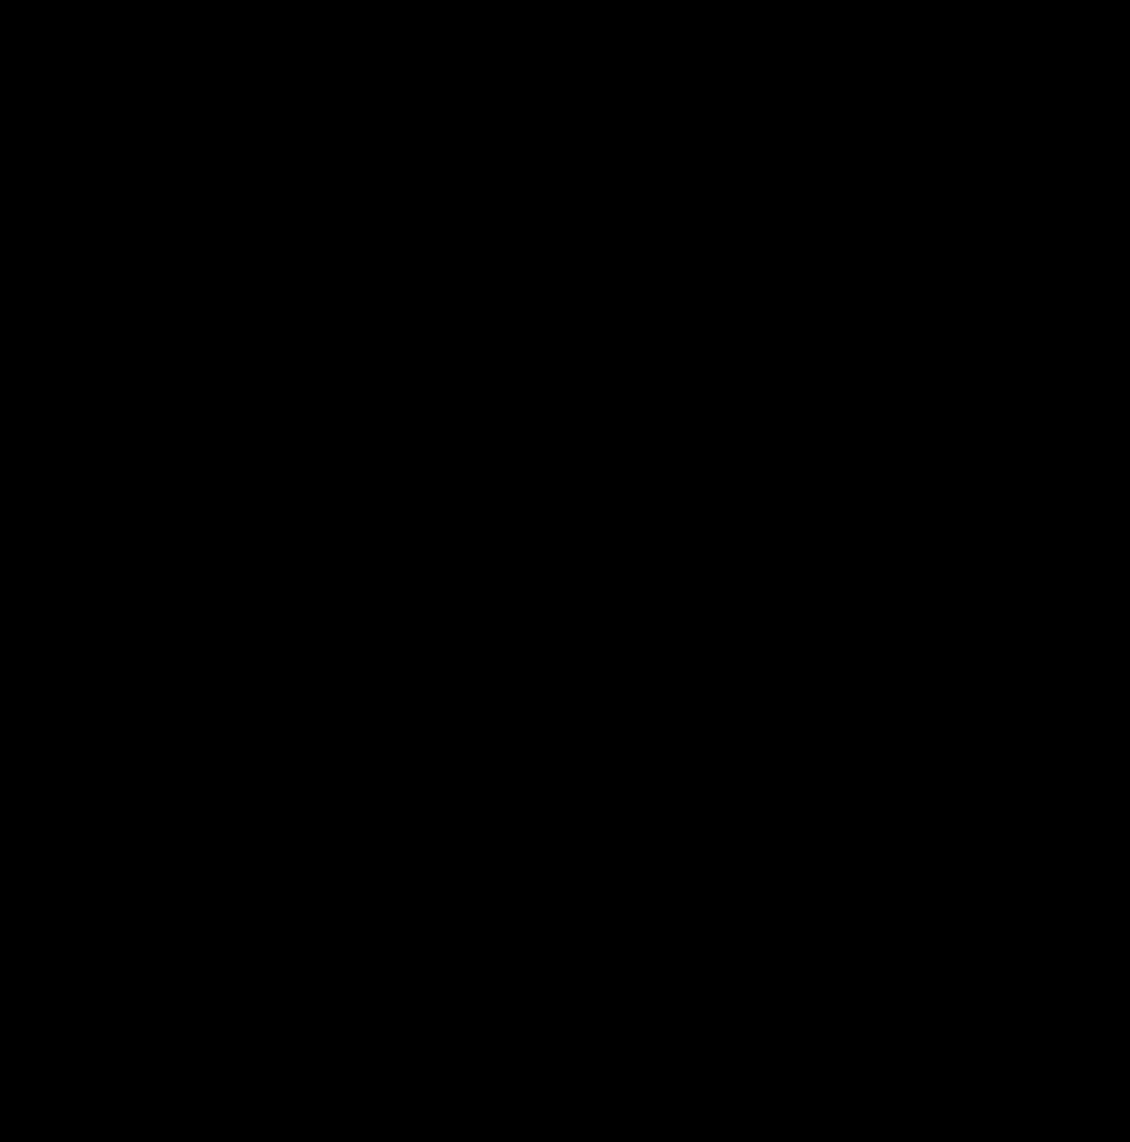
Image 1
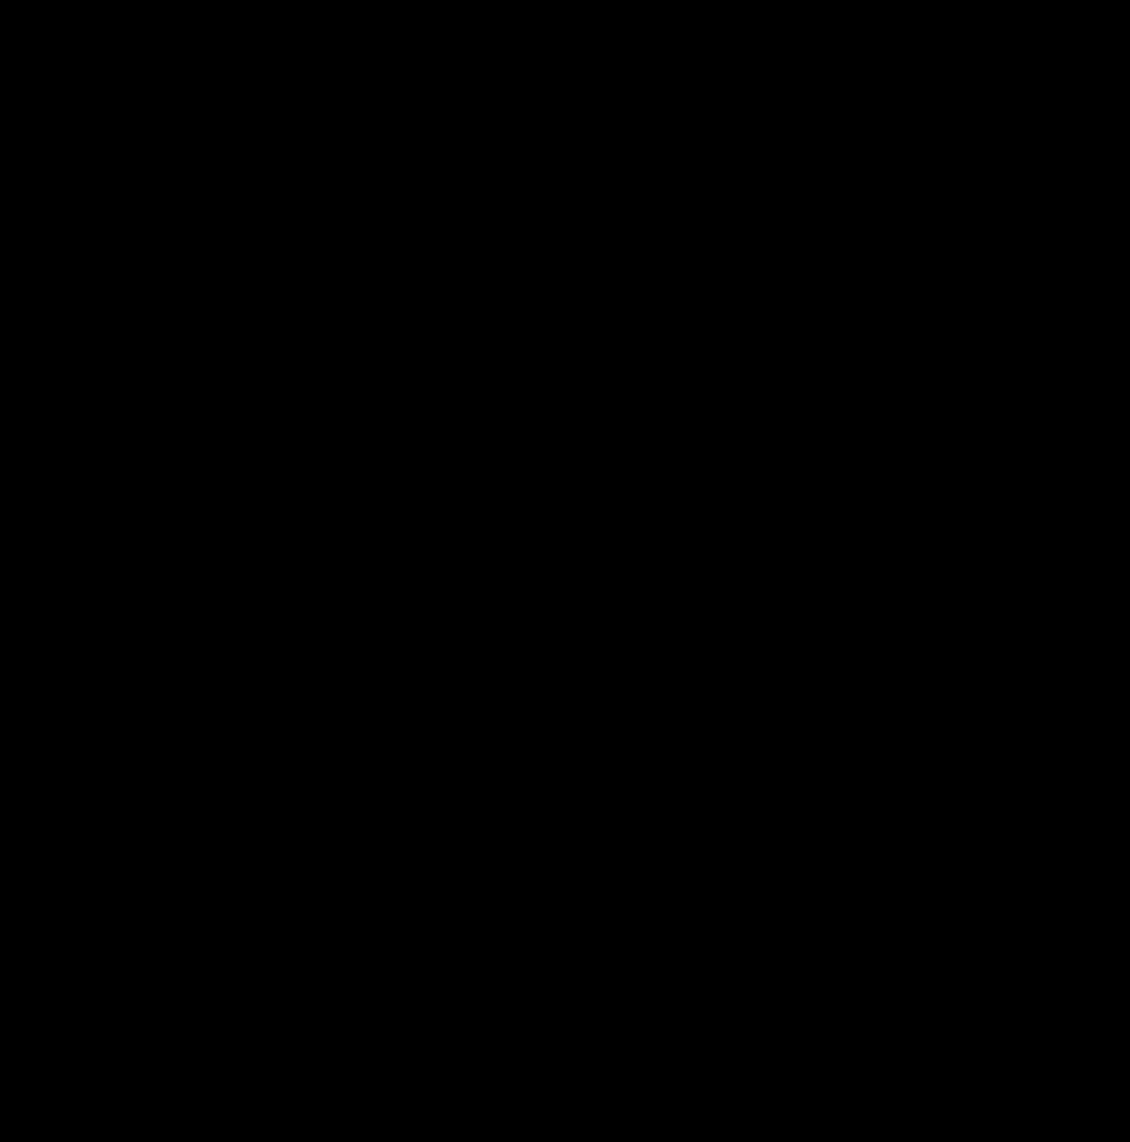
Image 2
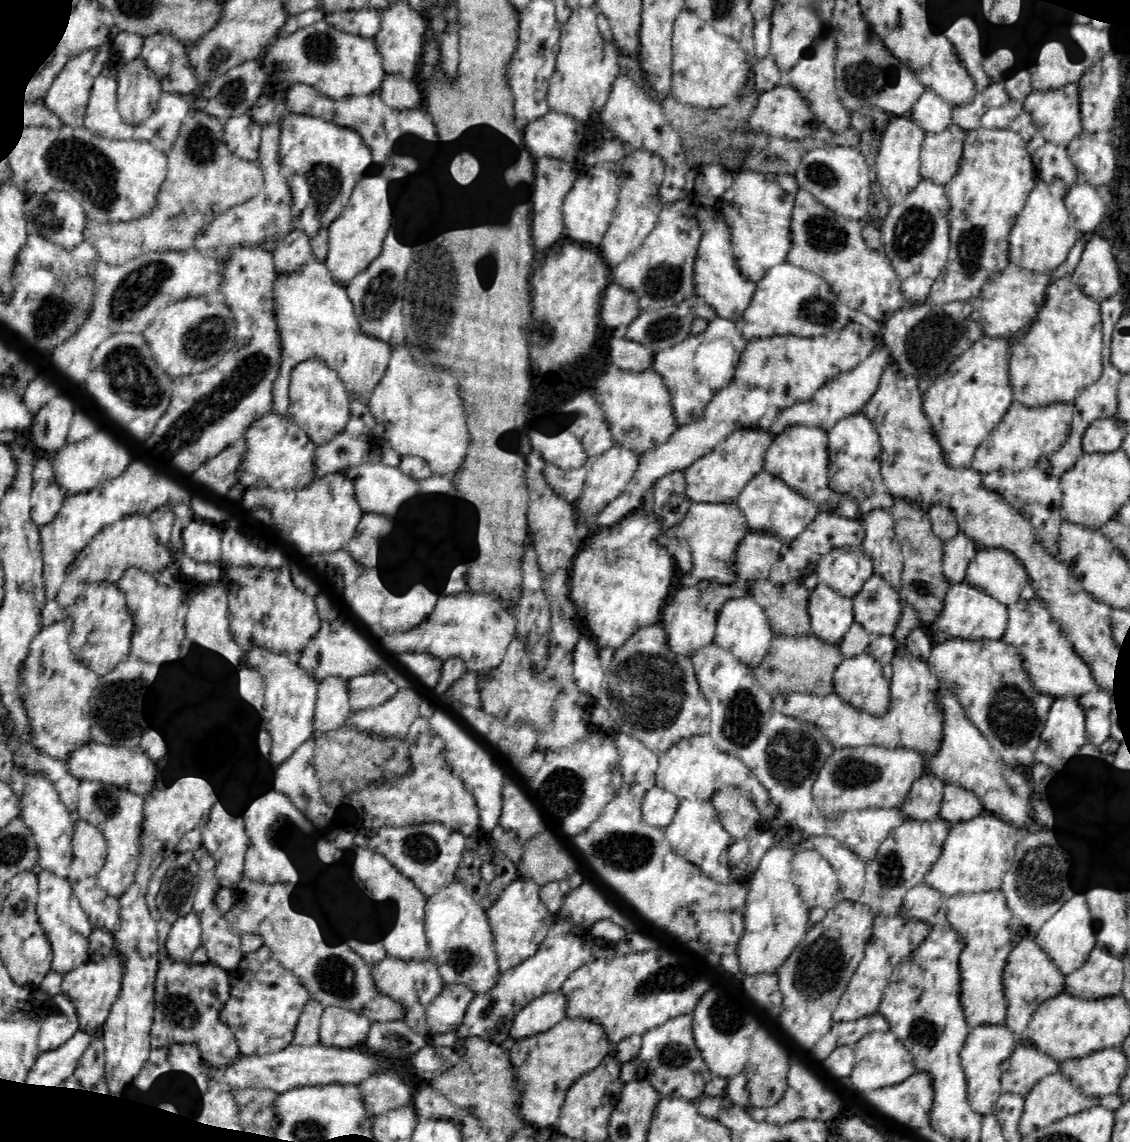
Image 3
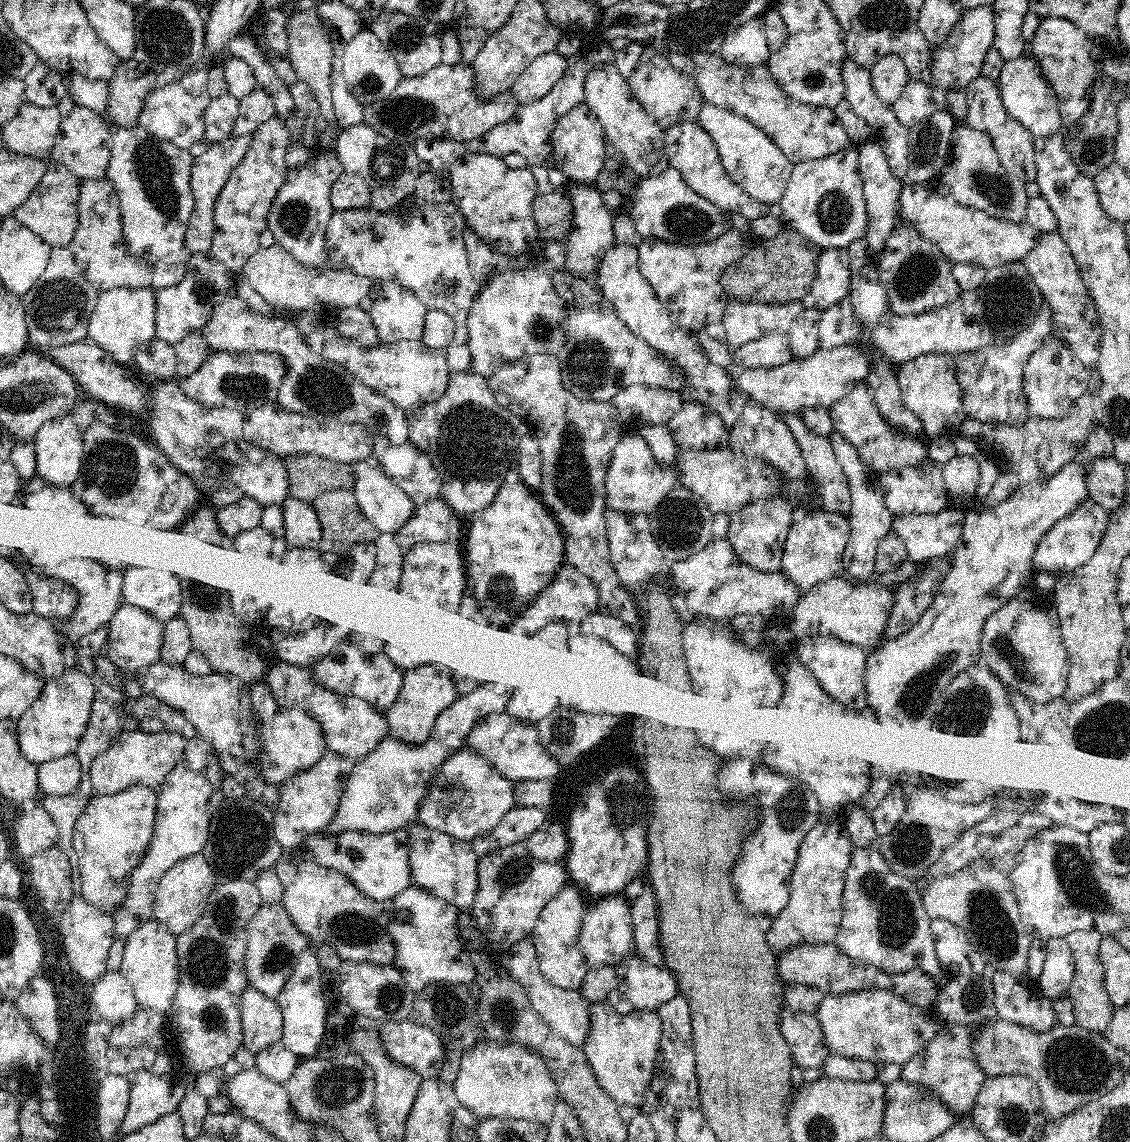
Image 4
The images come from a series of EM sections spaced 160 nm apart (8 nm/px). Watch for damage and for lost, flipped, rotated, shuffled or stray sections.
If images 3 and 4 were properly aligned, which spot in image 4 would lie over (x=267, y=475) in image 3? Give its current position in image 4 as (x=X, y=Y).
(x=881, y=591)

